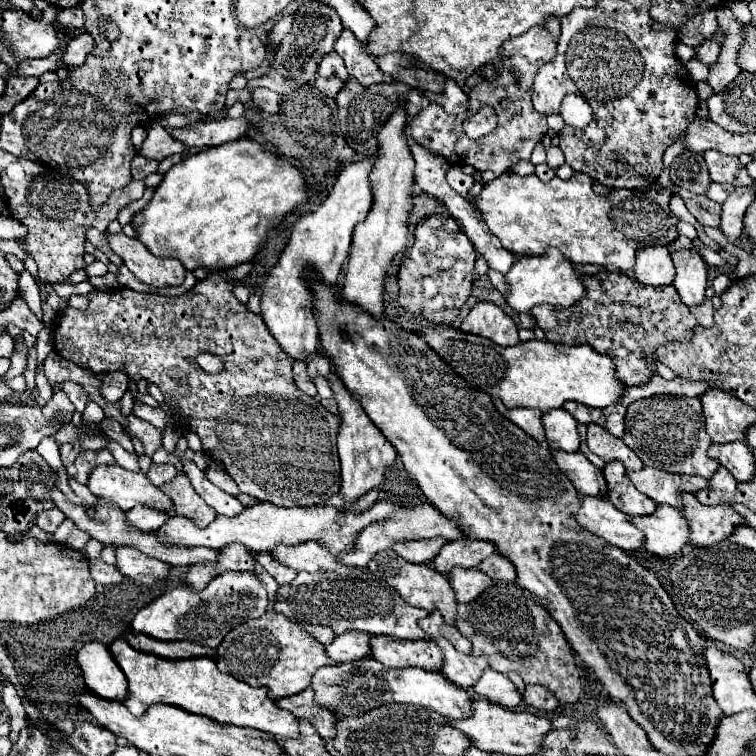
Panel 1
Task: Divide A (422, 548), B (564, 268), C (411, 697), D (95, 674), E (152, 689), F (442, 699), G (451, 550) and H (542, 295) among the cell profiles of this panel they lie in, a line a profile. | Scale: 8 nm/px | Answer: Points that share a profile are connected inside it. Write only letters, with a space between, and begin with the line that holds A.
A
B H
C F
D
E
G

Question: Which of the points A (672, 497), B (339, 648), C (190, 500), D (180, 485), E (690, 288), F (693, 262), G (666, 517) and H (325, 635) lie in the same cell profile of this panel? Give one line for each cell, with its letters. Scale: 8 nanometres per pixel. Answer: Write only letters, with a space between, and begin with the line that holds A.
A
B
C D
E F
G
H

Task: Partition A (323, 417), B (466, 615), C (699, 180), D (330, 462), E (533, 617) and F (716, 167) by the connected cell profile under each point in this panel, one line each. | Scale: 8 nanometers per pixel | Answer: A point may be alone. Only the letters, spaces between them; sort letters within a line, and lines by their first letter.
A D
B E
C
F

